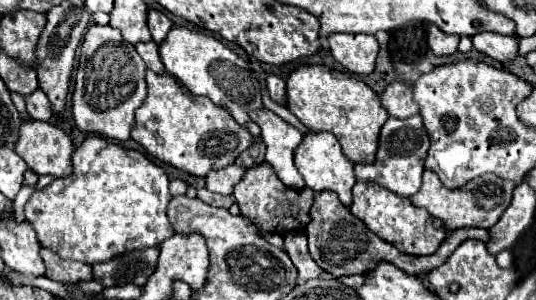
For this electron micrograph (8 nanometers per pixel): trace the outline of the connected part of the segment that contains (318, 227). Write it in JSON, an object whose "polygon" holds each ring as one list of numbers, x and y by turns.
{"polygon":[[321,191,315,193,313,205,311,205,311,221,305,227,307,239,309,239,309,253,315,259,315,263,331,273,333,277,343,277,343,275,355,275,355,273,365,273,369,269,373,269,377,265,377,261,389,261,393,265,397,265,399,269,413,273,413,275,423,275,435,267,439,267,439,263,443,263,451,251,455,251,455,247,465,241,465,239,481,239,481,241,489,241,489,231,487,229,479,229,479,227,465,227,465,229,457,229,451,231,447,235,447,239,439,245,437,253,427,255,427,257,411,257,405,255,401,251,397,251,391,243,375,237,361,219,357,219,339,199,333,191]]}

